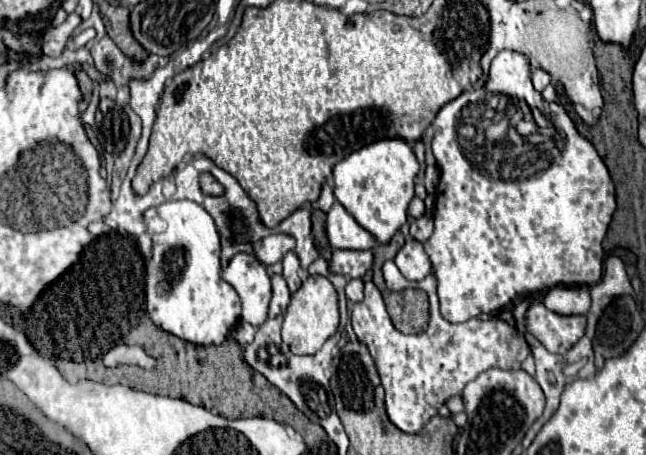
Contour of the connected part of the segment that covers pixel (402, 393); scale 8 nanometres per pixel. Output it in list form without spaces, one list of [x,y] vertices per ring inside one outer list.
[[[393,261],[383,265],[383,277],[391,291],[405,289],[423,289],[429,295],[431,303],[431,321],[425,333],[405,335],[397,331],[391,323],[391,317],[385,309],[383,297],[379,289],[369,281],[365,283],[365,299],[355,303],[351,311],[353,331],[365,345],[369,343],[369,351],[375,359],[375,367],[381,377],[381,385],[385,389],[385,409],[389,421],[399,427],[403,433],[419,433],[423,425],[437,415],[439,407],[451,395],[461,395],[463,387],[473,381],[479,373],[501,367],[501,369],[519,369],[525,357],[529,355],[529,345],[513,325],[503,319],[471,319],[459,325],[445,321],[439,313],[439,301],[435,291],[435,277],[427,275],[423,281],[407,281]]]

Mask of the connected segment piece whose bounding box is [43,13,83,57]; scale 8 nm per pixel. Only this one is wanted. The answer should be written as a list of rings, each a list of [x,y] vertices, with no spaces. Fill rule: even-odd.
[[[71,13],[59,27],[49,29],[43,35],[43,53],[49,57],[59,57],[61,51],[65,49],[65,41],[69,39],[69,35],[81,25],[81,17],[77,13]]]

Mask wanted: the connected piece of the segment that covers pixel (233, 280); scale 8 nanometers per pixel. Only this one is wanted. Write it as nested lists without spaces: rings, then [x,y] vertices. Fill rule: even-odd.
[[[237,253],[223,269],[221,277],[233,285],[241,297],[241,319],[253,327],[263,325],[271,301],[271,281],[265,267],[253,255]]]

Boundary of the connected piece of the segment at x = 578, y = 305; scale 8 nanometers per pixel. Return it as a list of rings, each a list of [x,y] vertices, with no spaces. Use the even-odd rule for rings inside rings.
[[[553,287],[545,293],[543,303],[559,315],[585,315],[591,305],[591,295],[587,287]]]

